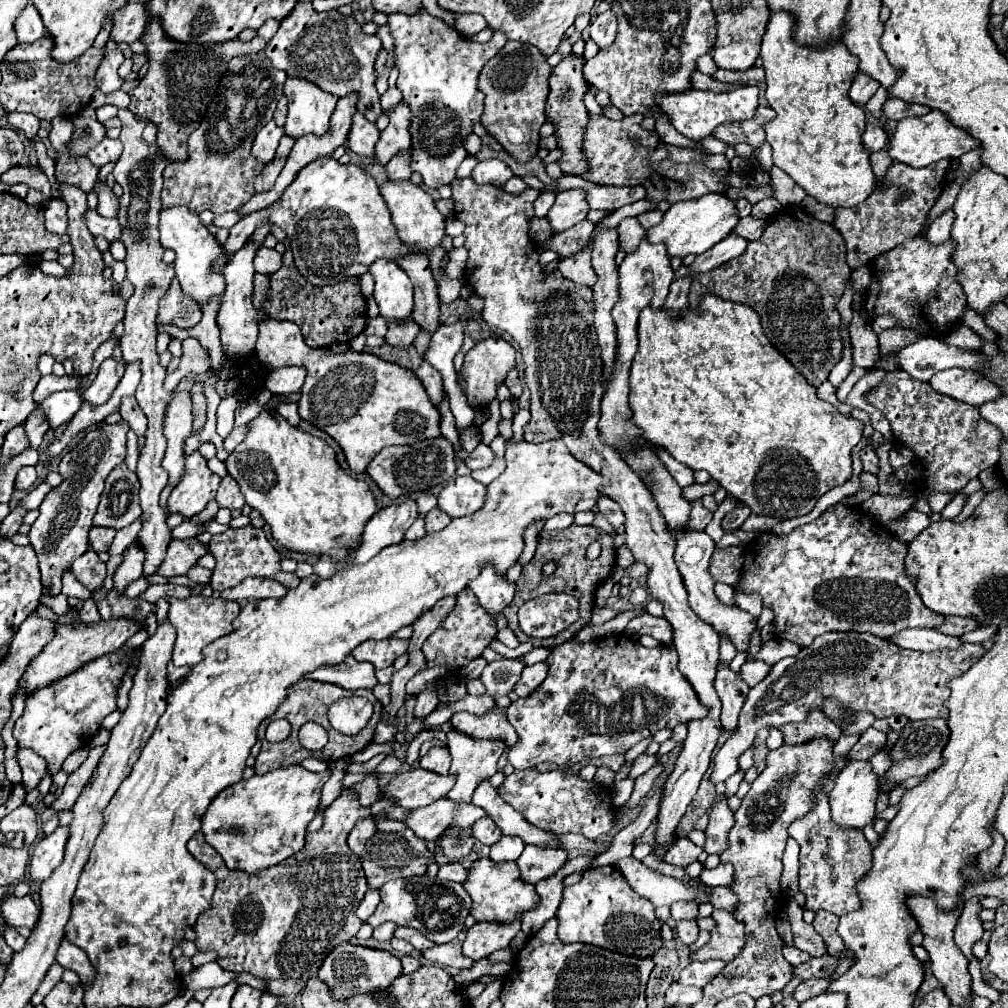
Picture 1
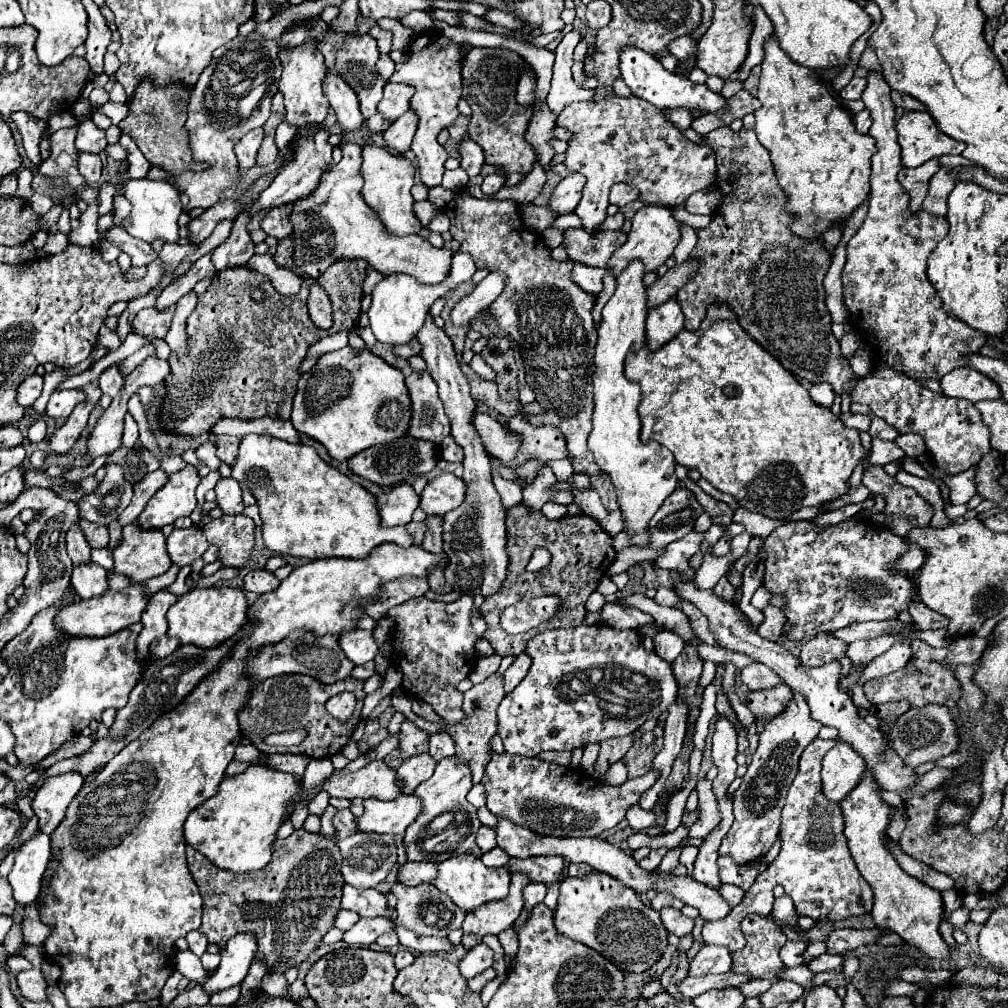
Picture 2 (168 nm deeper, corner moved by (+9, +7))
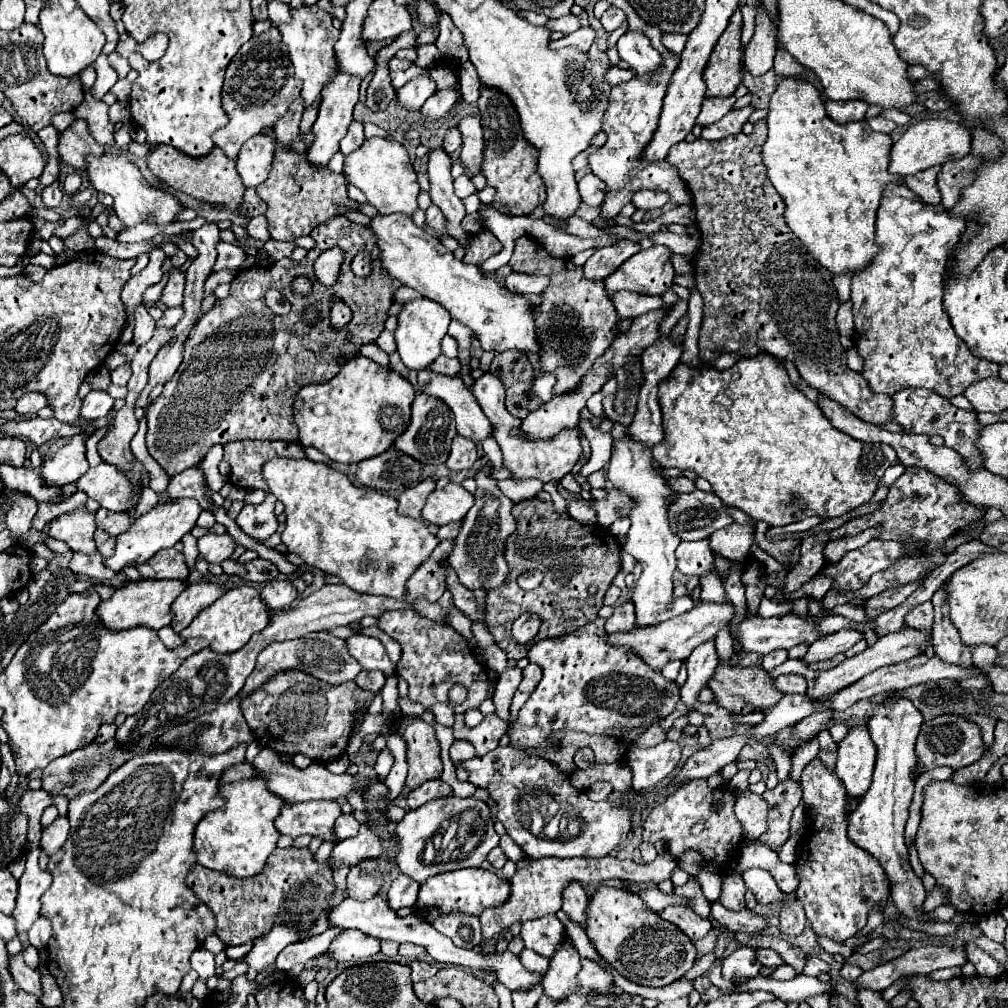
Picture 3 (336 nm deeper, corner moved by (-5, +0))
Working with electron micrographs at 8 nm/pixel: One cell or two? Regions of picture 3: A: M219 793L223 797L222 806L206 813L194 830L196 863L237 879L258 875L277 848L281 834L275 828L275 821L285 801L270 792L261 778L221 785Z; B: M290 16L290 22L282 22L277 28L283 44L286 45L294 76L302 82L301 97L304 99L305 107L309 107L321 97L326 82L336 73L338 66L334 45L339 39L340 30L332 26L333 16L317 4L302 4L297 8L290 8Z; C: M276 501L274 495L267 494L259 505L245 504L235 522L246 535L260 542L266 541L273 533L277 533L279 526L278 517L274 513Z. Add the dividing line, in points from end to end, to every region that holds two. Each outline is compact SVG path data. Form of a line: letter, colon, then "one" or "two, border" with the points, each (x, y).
A: one
B: one
C: one

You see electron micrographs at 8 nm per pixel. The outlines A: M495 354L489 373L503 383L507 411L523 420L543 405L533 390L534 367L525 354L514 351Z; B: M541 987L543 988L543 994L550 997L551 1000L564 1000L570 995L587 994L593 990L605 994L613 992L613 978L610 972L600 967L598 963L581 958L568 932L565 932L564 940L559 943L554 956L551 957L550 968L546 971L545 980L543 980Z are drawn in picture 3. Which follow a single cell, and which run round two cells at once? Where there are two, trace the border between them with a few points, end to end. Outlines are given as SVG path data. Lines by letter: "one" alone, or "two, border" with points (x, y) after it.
A: one
B: two, border (581, 958), (581, 966), (576, 975), (579, 985), (577, 993)

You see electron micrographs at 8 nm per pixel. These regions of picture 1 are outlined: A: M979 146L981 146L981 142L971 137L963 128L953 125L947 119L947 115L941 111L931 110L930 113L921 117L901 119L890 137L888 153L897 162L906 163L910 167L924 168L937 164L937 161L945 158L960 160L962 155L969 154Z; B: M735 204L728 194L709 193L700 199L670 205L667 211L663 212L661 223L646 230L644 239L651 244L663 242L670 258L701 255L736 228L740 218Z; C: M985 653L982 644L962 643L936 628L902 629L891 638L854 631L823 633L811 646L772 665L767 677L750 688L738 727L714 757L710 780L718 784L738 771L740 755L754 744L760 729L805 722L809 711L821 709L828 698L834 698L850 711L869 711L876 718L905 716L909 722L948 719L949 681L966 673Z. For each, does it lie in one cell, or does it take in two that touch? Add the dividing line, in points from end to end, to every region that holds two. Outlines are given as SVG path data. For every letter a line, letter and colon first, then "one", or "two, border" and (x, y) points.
A: one
B: one
C: two, border (888, 638), (891, 643), (902, 648), (921, 651), (956, 648), (962, 643)

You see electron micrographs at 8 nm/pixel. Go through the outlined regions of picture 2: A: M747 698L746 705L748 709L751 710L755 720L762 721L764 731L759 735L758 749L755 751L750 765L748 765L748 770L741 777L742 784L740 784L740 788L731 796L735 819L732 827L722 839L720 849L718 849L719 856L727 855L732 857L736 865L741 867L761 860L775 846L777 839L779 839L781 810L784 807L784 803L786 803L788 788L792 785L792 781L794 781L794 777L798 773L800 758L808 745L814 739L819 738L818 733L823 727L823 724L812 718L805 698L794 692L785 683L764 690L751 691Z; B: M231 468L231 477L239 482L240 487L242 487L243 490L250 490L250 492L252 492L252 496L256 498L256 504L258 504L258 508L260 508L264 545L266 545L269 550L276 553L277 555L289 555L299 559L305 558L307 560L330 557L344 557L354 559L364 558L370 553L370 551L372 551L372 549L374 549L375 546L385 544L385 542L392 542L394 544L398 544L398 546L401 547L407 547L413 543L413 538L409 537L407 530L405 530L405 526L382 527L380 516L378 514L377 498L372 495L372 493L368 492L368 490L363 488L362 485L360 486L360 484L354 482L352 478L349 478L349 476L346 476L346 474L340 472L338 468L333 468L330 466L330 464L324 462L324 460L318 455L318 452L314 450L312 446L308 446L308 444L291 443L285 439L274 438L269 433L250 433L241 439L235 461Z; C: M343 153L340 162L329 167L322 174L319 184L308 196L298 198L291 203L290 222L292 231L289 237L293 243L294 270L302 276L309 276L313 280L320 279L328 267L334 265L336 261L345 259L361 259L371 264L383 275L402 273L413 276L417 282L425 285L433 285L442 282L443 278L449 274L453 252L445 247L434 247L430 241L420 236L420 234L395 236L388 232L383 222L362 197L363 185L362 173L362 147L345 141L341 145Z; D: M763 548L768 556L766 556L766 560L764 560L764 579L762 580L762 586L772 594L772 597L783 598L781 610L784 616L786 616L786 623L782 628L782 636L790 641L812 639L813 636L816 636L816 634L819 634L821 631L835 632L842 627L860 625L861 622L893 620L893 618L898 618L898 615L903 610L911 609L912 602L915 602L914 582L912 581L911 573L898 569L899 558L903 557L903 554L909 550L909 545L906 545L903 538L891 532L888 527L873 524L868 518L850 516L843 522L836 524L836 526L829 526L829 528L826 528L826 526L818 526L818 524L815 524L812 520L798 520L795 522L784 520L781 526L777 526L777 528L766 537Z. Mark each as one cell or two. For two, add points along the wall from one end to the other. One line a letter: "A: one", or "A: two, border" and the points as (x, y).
A: two, border (795, 692), (786, 708), (764, 725)
B: one
C: one
D: one

